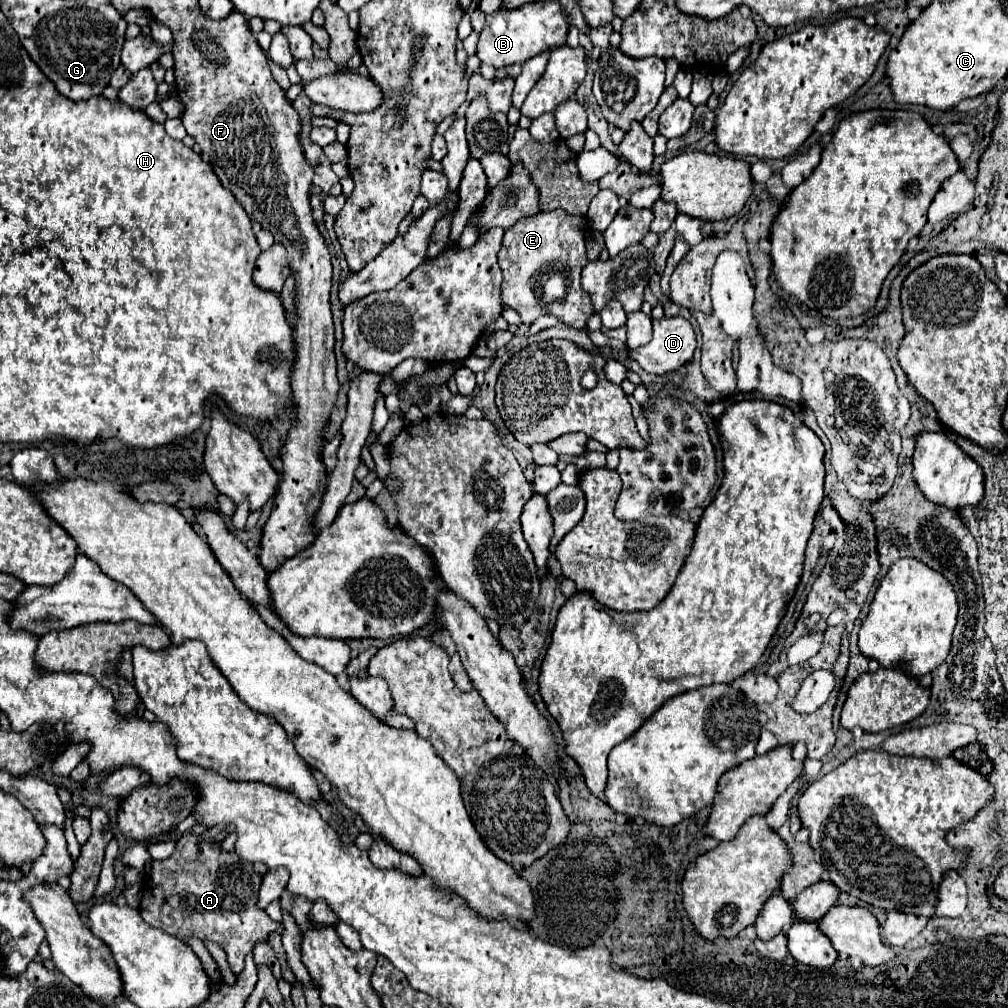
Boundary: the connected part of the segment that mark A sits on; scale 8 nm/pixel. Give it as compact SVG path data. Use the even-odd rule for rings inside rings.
M182 835L182 839L176 845L176 853L164 861L152 863L152 873L144 881L144 895L140 903L140 915L144 921L152 927L158 927L182 941L188 941L192 937L202 941L214 941L218 943L228 957L228 965L234 975L238 975L244 969L244 959L248 953L252 953L256 943L268 941L268 935L278 931L282 933L284 927L276 921L272 921L266 911L256 907L258 899L258 887L260 877L254 873L252 863L242 861L236 853L222 853L220 847L210 847L210 843L202 843L202 849L198 851L198 837L196 835Z

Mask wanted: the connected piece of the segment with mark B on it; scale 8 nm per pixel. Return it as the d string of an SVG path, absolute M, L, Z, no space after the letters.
M536 1L512 11L498 9L496 13L486 15L486 27L480 33L476 55L482 63L492 65L496 69L510 67L516 63L524 63L526 59L542 51L564 45L566 33L568 33L568 23L562 15L558 1Z

